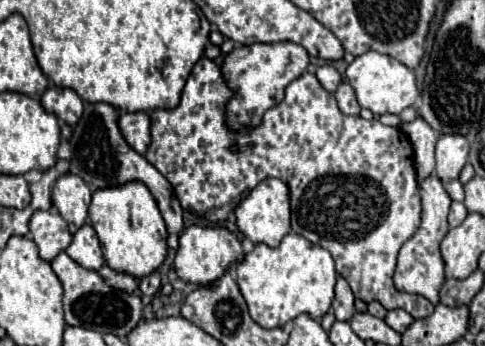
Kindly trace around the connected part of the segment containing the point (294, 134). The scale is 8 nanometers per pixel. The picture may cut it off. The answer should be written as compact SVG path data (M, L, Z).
M202 56L196 66L192 68L192 74L184 86L184 92L182 92L182 100L178 104L178 108L174 110L152 110L148 116L150 116L150 134L152 134L152 142L150 142L150 148L148 152L144 154L146 160L158 168L160 174L164 174L168 178L168 182L172 184L174 188L174 194L178 196L180 204L184 210L190 210L198 216L202 216L206 222L210 224L216 224L216 222L226 222L228 216L234 212L236 204L234 200L242 200L246 194L250 194L262 180L266 178L280 178L282 182L288 184L290 188L290 204L292 204L292 232L304 236L306 240L310 240L312 244L318 244L322 248L326 248L334 262L336 262L336 272L350 284L354 296L358 300L362 300L364 304L370 304L370 302L380 302L386 310L396 310L396 308L402 308L406 310L412 318L426 318L434 312L434 304L430 300L426 300L424 296L418 296L418 294L408 294L408 292L398 292L396 286L394 286L394 270L396 270L396 258L398 258L398 250L400 246L418 230L418 224L420 224L420 212L422 212L422 204L420 204L420 192L418 192L418 180L416 180L416 170L414 170L414 160L412 160L412 144L408 140L408 136L400 130L400 128L392 128L392 126L384 126L380 120L372 118L372 120L364 120L362 116L346 116L338 110L336 106L336 100L334 100L334 94L328 92L314 74L308 74L304 72L300 78L296 78L284 92L284 100L276 106L272 106L270 110L266 110L260 126L242 126L238 130L232 130L228 126L228 116L226 116L226 104L234 98L234 90L228 86L222 70L220 70L220 64L216 64L214 60Z

